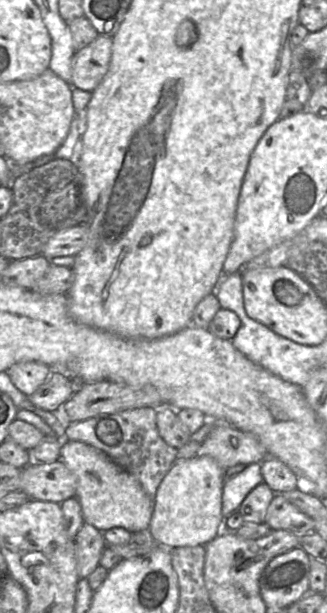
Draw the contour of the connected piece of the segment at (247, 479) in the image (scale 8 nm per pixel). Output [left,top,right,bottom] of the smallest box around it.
[222,463,263,518]

